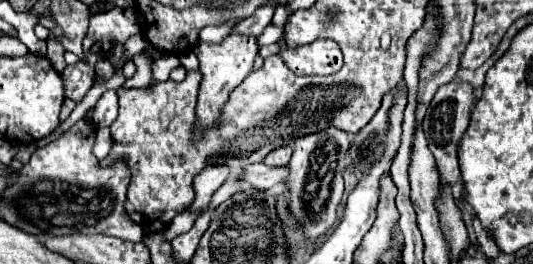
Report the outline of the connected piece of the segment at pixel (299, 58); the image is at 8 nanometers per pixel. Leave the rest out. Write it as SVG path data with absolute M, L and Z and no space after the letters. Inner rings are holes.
M332 39L314 41L308 47L294 49L286 47L286 43L280 41L278 55L296 75L330 75L342 67L342 51Z

